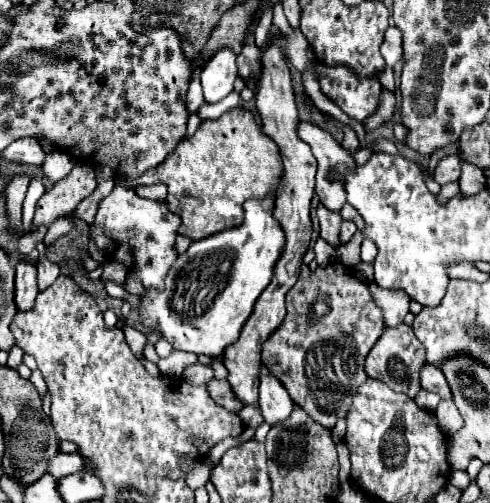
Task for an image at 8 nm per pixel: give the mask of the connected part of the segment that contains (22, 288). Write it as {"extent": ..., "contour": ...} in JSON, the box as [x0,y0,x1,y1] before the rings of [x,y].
{"extent":[16,260,38,310],"contour":[[[18,260],[16,264],[16,306],[18,310],[30,310],[38,294],[36,286],[36,266],[28,260]]]}

